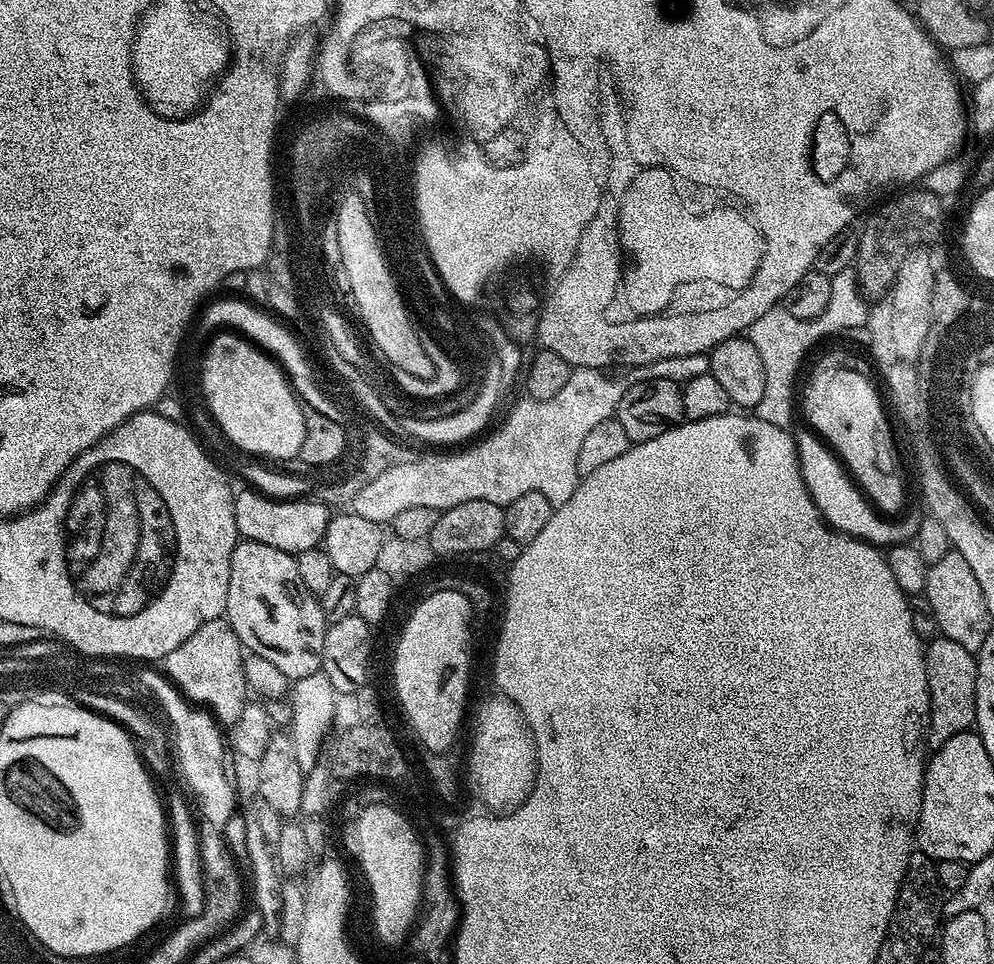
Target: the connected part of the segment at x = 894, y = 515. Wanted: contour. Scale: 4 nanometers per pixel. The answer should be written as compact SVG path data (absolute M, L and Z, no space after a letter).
M800 434L795 442L796 452L800 456L802 478L806 482L817 510L831 527L873 546L903 544L915 537L918 526L926 515L923 503L908 502L898 510L884 508L879 501L870 497L868 491L863 489L863 483L849 473L846 462L842 462L842 456L836 454L835 445L828 436L818 438L818 444L816 444L810 436Z

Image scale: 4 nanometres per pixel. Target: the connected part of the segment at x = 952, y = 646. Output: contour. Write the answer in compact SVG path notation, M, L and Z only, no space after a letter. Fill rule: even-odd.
M937 635L935 640L927 641L924 665L932 707L928 712L926 744L935 750L942 746L942 742L950 742L954 734L967 732L976 723L976 656L958 646L958 642Z

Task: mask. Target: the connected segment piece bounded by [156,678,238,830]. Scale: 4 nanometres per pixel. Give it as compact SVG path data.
M156 680L156 684L160 684L160 696L164 696L164 704L168 704L168 712L172 712L172 716L176 716L176 722L172 725L175 732L174 746L176 746L176 760L180 763L180 772L188 779L187 791L200 799L200 816L206 822L210 822L212 828L221 830L227 829L227 824L231 822L232 815L234 817L238 812L237 791L233 781L228 780L228 776L224 773L224 740L220 737L222 732L221 725L207 711L201 710L199 707L193 706L178 691L172 680Z

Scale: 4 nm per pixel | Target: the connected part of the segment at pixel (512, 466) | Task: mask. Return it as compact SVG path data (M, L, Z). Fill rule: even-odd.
M576 368L566 386L562 386L562 390L554 394L554 398L525 398L526 400L518 401L513 406L512 413L505 418L504 425L493 436L485 435L481 444L476 444L473 448L468 446L463 450L449 451L449 456L428 456L425 460L417 458L405 465L383 471L353 497L350 501L351 511L362 518L370 518L370 522L384 526L411 507L426 506L443 510L475 500L507 506L514 502L514 498L522 498L522 494L531 492L542 494L554 506L565 504L582 479L578 470L578 450L582 441L586 434L590 434L590 430L594 430L594 426L598 426L598 422L613 419L618 402L622 402L625 385L611 380L608 375L607 371L599 368Z

